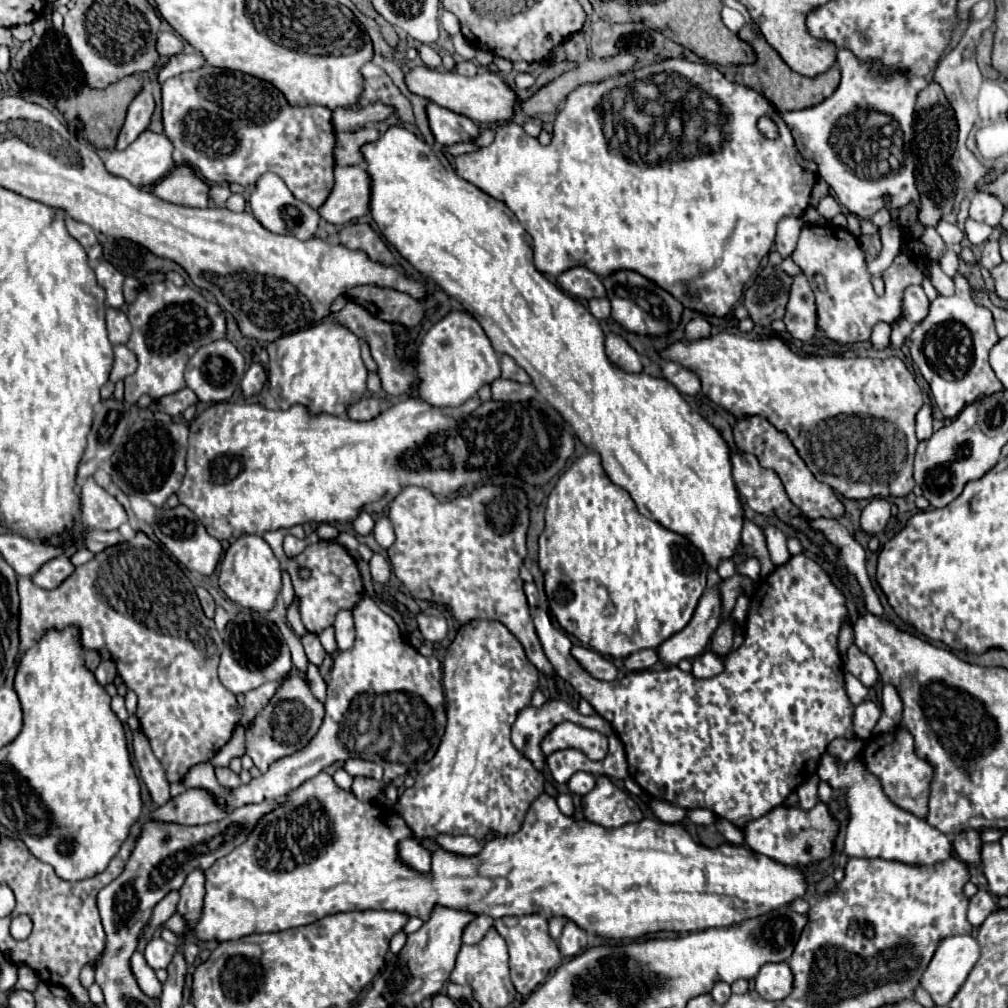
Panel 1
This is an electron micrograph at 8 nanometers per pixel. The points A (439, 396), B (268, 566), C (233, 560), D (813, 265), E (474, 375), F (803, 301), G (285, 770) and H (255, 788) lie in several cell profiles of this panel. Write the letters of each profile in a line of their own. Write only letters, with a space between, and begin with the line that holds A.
A E
B C
D
F
G H

